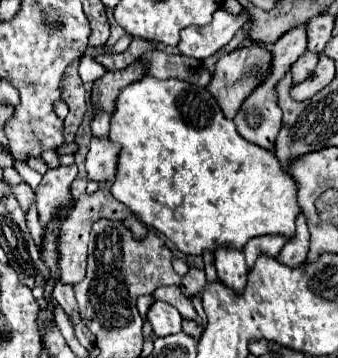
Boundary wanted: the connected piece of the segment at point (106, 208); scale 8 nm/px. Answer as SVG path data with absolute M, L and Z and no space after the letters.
M99 188L93 194L81 194L79 200L75 202L73 210L69 212L69 216L59 224L59 234L57 234L57 240L59 240L59 270L61 270L59 282L73 286L73 284L79 284L83 280L85 260L87 260L87 242L89 242L89 232L91 232L91 226L93 226L95 220L99 220L99 218L125 220L129 214L131 212L109 194L109 188Z

